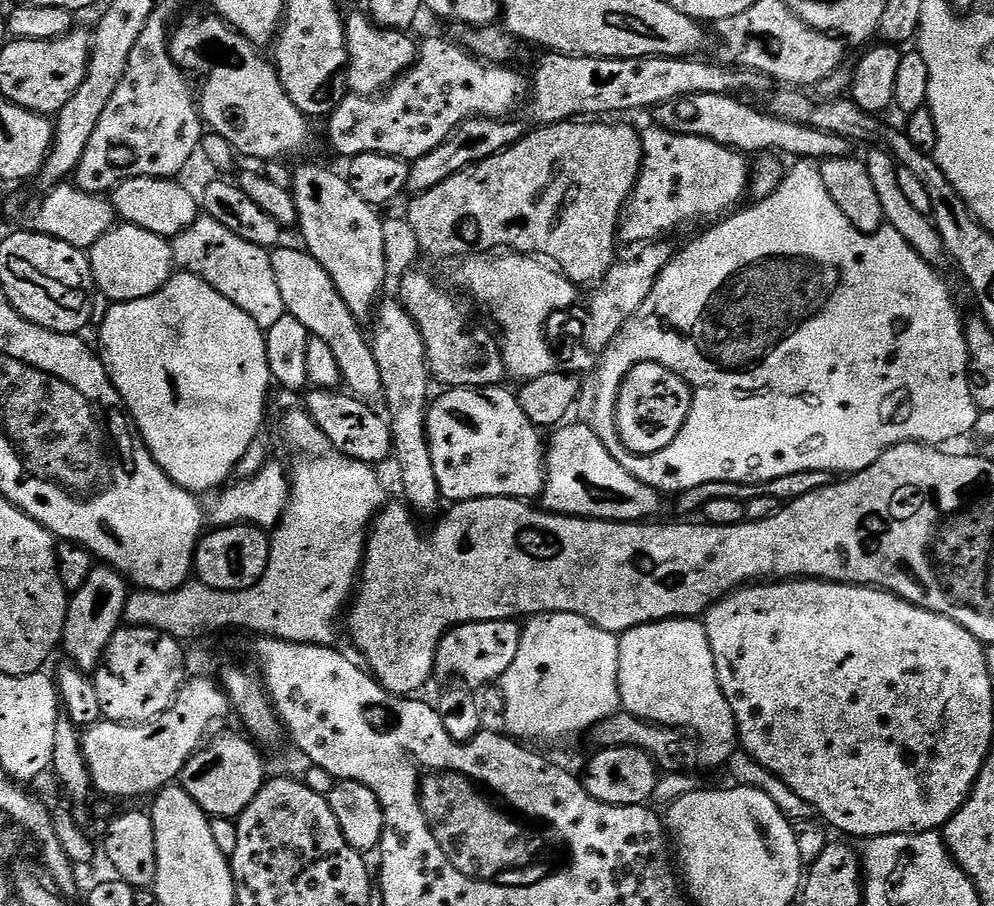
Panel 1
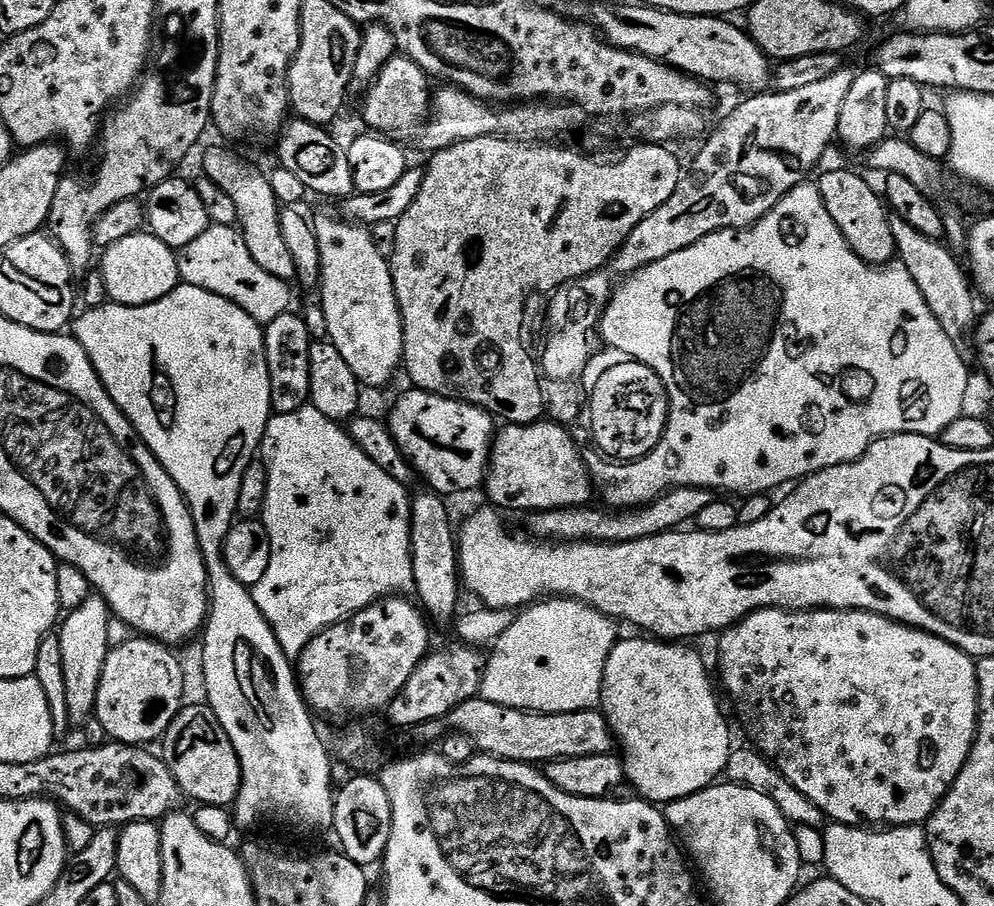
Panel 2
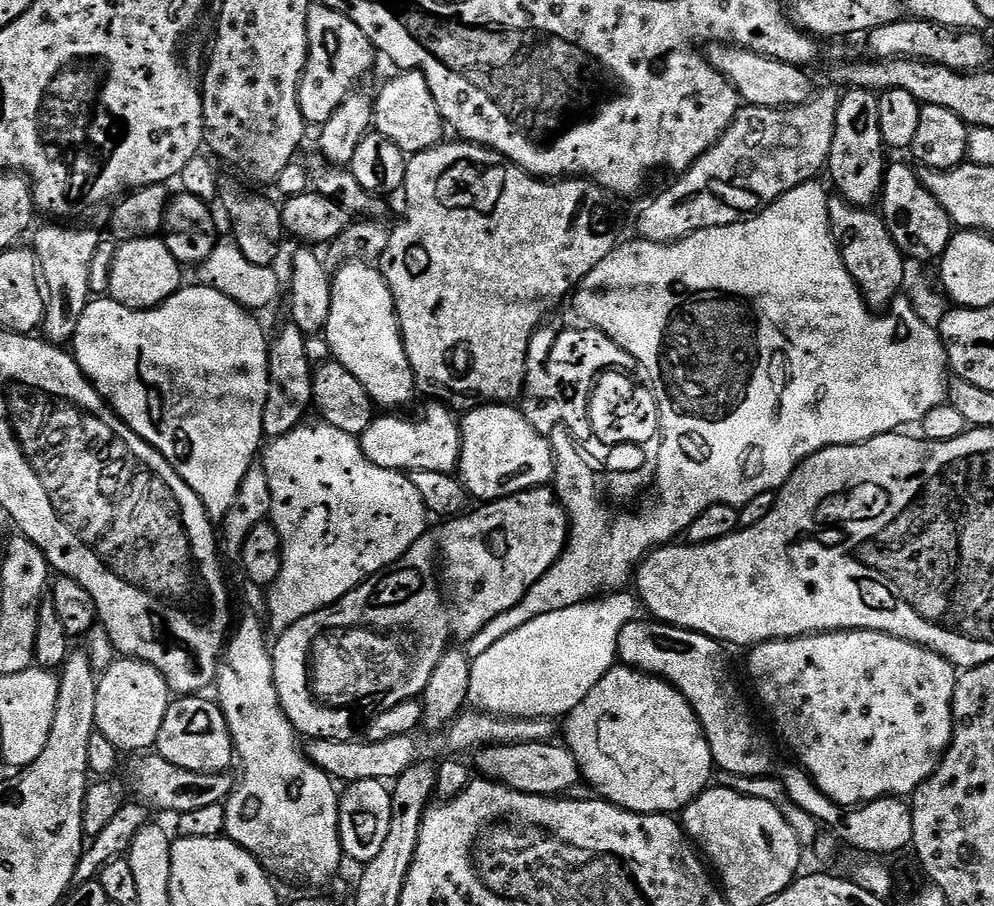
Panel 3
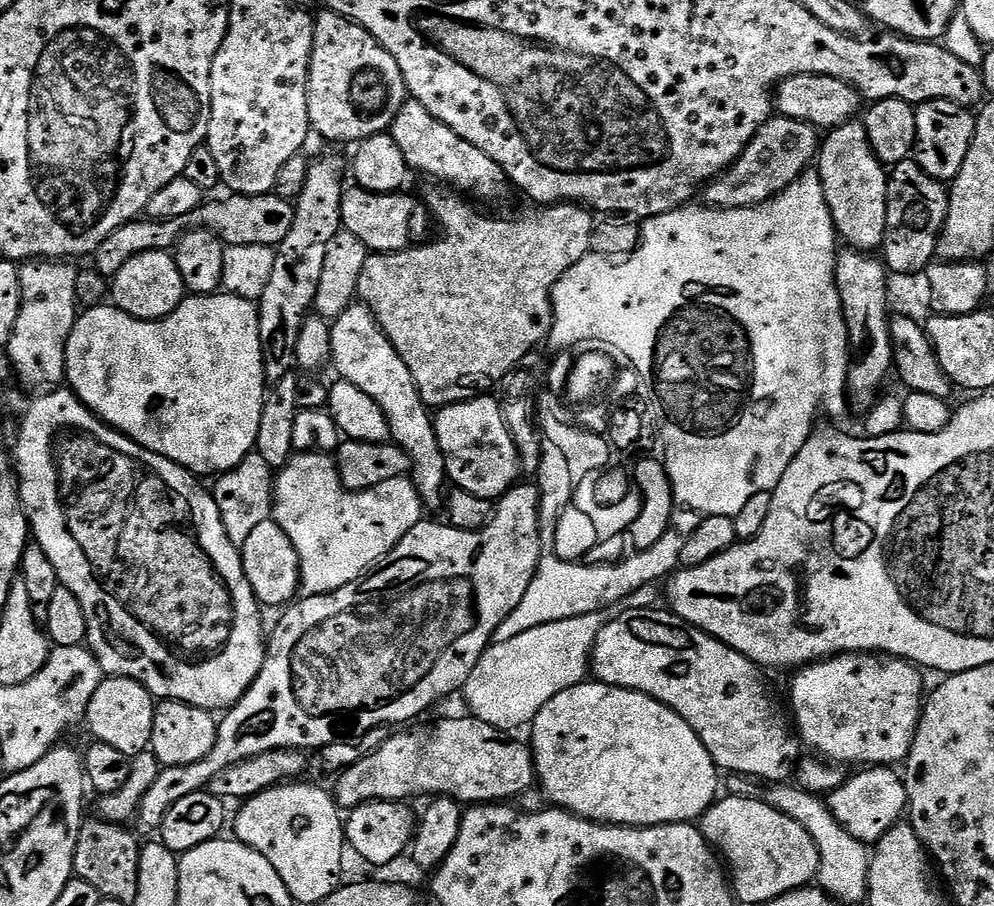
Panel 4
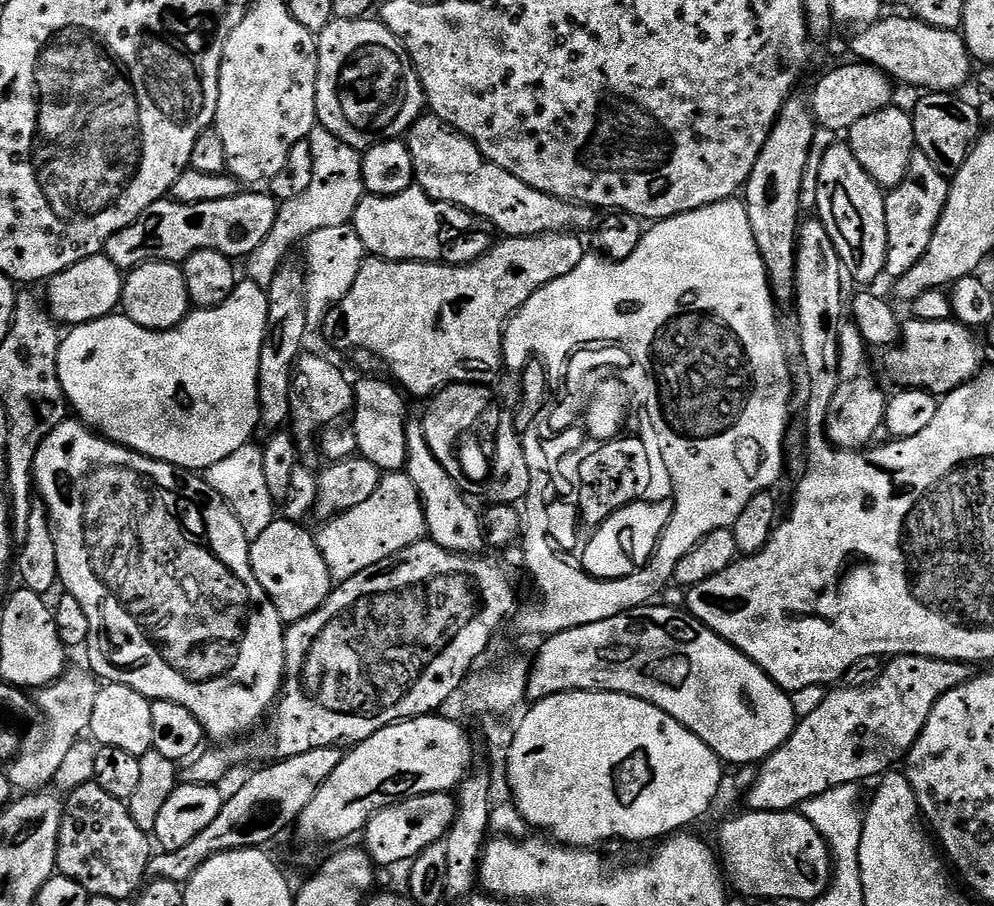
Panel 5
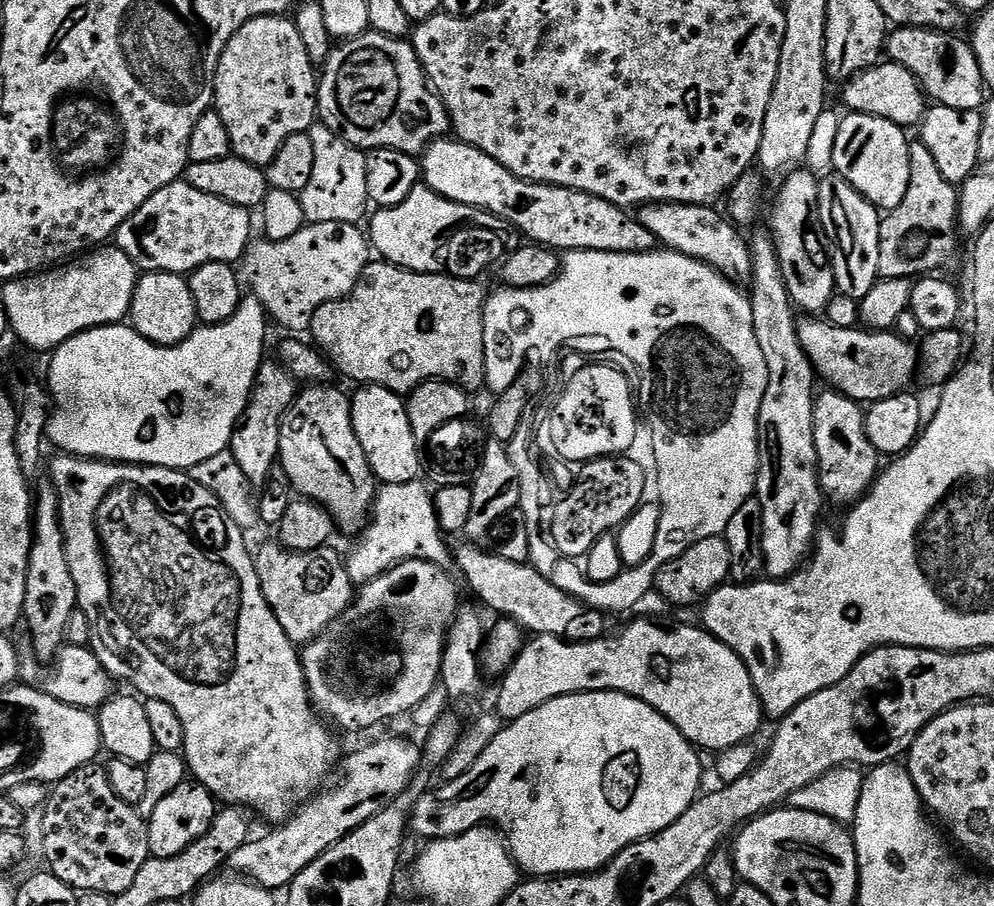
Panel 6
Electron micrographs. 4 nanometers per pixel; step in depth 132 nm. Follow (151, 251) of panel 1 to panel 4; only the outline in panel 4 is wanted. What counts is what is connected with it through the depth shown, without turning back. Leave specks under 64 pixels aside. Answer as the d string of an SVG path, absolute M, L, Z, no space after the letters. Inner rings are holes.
M168 250L147 252L130 258L130 262L126 262L126 266L122 266L122 270L118 270L118 274L110 280L111 303L139 320L165 320L185 299L186 289L182 282L182 274L178 274L175 255Z

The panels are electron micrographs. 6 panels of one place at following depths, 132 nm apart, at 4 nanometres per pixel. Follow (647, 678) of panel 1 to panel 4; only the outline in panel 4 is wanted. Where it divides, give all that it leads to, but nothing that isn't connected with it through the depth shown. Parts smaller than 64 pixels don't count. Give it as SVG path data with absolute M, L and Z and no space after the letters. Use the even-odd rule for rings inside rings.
M585 682L574 686L570 690L562 690L562 694L554 694L542 710L533 718L530 731L532 740L532 760L536 764L536 775L539 787L544 787L544 792L553 800L557 809L580 816L583 820L594 820L598 824L618 824L629 828L649 828L655 824L682 824L685 822L699 821L700 817L716 803L716 775L718 769L706 746L698 738L698 734L674 710L670 710L662 702L650 698L641 692L629 688L615 688L609 684L599 682Z

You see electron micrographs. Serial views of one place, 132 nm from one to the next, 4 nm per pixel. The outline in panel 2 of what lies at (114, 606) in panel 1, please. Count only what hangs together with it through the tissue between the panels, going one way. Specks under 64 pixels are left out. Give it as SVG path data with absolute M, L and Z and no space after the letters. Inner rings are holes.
M93 594L78 606L78 610L67 613L58 628L62 642L62 674L66 677L66 706L70 710L72 724L76 726L83 725L96 710L98 686L110 651L106 638L109 619L108 603L99 594Z

